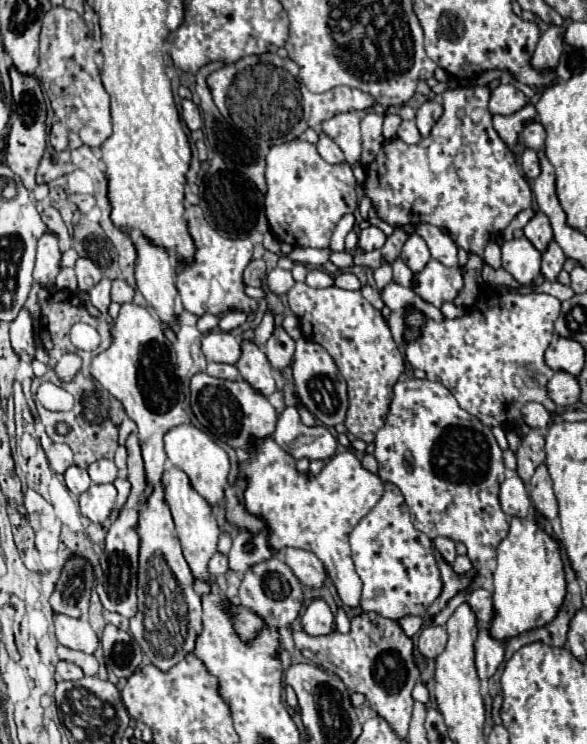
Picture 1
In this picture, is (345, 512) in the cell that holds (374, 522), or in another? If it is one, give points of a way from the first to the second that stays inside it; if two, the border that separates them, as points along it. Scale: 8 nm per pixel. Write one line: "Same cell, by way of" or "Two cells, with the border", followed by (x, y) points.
Two cells, with the border (357, 574), (351, 555), (349, 535), (359, 524), (359, 521), (365, 515), (368, 515), (371, 509), (381, 500), (384, 493), (384, 482)

